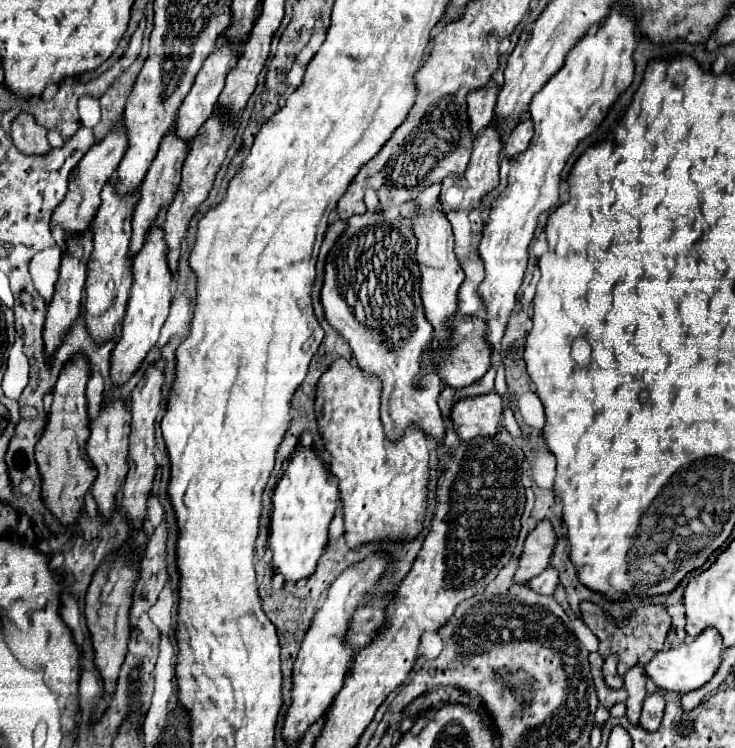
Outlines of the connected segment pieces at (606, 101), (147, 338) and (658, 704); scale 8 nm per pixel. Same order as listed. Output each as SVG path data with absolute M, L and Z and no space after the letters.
M613 10L609 18L599 24L595 34L585 34L575 48L567 54L563 68L553 74L553 78L539 90L531 100L531 120L535 134L525 152L511 160L507 188L495 196L485 218L483 236L479 240L477 252L485 266L485 278L477 292L485 304L487 312L487 334L485 340L491 346L491 362L497 364L497 378L493 392L503 400L503 426L509 434L521 442L519 424L515 422L513 410L507 402L507 382L501 362L501 338L509 314L517 300L517 290L523 282L527 268L527 248L537 228L537 216L559 204L559 184L561 172L573 154L575 146L591 136L599 124L605 120L609 108L619 100L619 96L629 88L633 80L633 50L639 38L635 34L635 22L621 10Z
M153 226L145 246L133 258L133 286L127 300L127 314L123 320L123 334L111 352L111 380L115 386L125 384L143 364L147 352L157 344L159 332L169 316L171 306L171 280L173 274L165 260L167 246L163 240L163 230Z
M653 692L653 694L645 696L643 710L641 710L641 718L639 718L639 724L641 724L645 730L655 732L655 730L659 728L659 724L661 724L663 710L665 710L665 698L663 698L663 694Z

